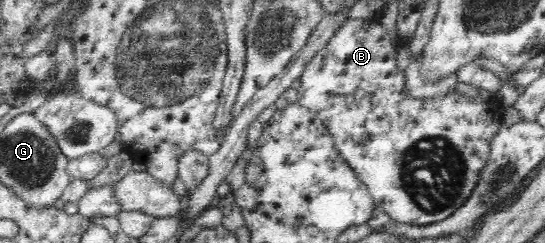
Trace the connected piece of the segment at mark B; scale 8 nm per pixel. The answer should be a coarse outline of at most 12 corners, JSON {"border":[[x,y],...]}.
{"border":[[349,19],[297,102],[391,221],[449,218],[500,130],[457,90],[403,94]]}

